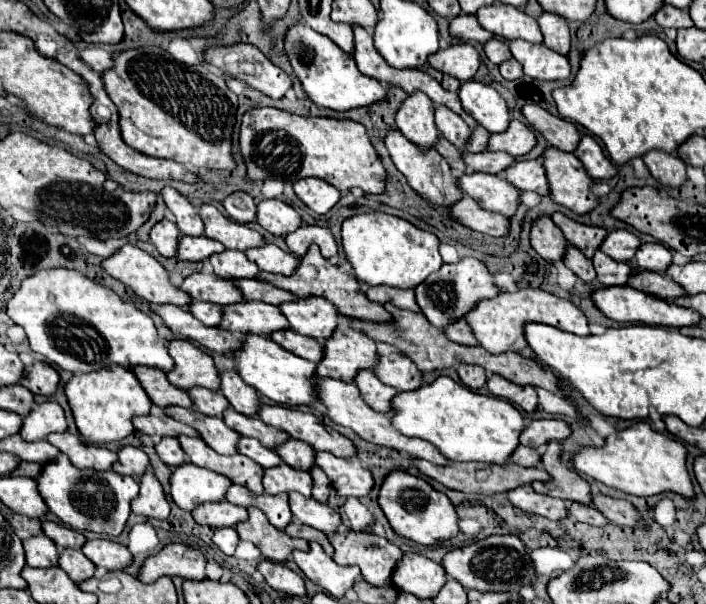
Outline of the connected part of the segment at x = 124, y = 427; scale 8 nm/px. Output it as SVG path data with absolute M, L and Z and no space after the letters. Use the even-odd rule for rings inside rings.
M109 366L91 374L75 374L65 384L65 394L75 416L75 424L85 440L93 444L119 442L135 432L133 418L149 414L151 400L131 370L121 366Z

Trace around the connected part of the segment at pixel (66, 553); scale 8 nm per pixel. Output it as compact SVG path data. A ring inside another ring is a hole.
M61 550L59 568L63 568L75 584L89 580L95 574L95 564L81 550Z

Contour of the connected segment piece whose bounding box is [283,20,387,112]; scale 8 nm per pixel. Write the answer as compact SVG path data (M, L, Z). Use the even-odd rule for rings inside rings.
M299 20L287 28L285 38L283 38L283 50L289 58L289 64L295 72L295 76L301 82L305 94L317 106L343 112L349 108L369 106L371 102L383 100L387 96L385 88L381 86L379 80L361 74L355 66L355 60L349 54L345 54L339 46L335 46L335 42L331 42L331 38L327 38L325 34L311 30L303 20Z

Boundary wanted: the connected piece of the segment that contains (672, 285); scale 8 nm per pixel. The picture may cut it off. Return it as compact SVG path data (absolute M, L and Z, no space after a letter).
M641 268L629 276L627 284L637 290L643 290L651 296L659 296L663 300L673 300L673 298L685 294L685 290L677 282L673 282L669 276L651 272L651 270L641 270Z

